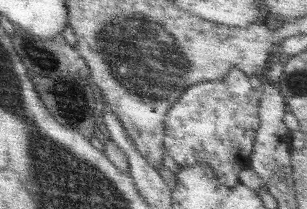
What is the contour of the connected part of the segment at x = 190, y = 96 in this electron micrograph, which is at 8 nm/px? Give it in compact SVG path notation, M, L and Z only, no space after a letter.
M232 68L223 80L188 86L166 113L164 151L180 166L208 164L220 183L236 186L241 183L238 178L240 170L252 167L251 153L259 127L260 100L253 79L238 68Z

